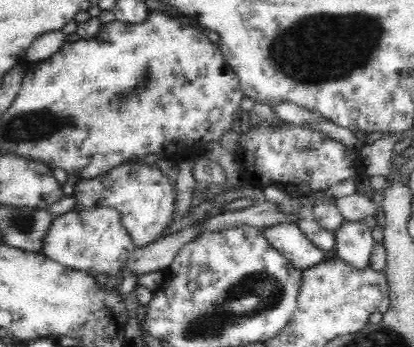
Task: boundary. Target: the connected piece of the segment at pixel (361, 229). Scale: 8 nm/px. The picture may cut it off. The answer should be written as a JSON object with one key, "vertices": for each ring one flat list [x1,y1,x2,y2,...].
{"vertices":[[344,220,334,230,336,256,339,256,351,267,366,268,369,265,374,243,369,221,348,222]]}

